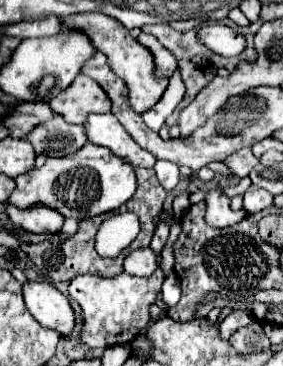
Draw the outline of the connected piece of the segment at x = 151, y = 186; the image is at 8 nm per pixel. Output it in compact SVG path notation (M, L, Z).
M135 169L137 171L137 193L129 199L127 209L137 213L141 219L141 233L139 237L131 243L129 251L133 249L145 249L151 243L153 237L153 217L163 209L163 201L167 191L161 187L161 183L157 181L157 175L153 169Z

